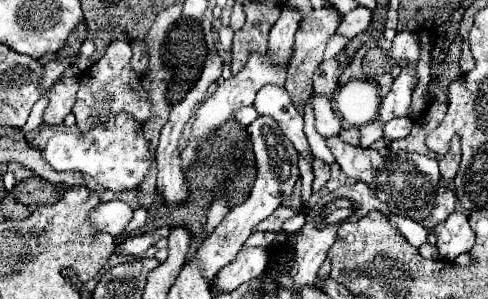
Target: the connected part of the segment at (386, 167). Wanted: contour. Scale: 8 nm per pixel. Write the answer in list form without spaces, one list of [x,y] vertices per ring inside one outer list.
[[[339,134],[325,138],[327,148],[331,150],[331,154],[335,156],[337,164],[343,168],[343,172],[347,176],[353,176],[365,184],[369,184],[377,198],[383,200],[385,204],[389,204],[389,208],[395,214],[401,214],[405,218],[419,218],[423,220],[429,215],[433,207],[432,202],[427,202],[427,196],[436,194],[439,187],[439,168],[437,168],[437,160],[431,156],[423,156],[423,154],[411,154],[411,152],[399,152],[399,154],[389,154],[387,158],[383,158],[377,150],[371,148],[355,148],[347,142],[341,140]]]

